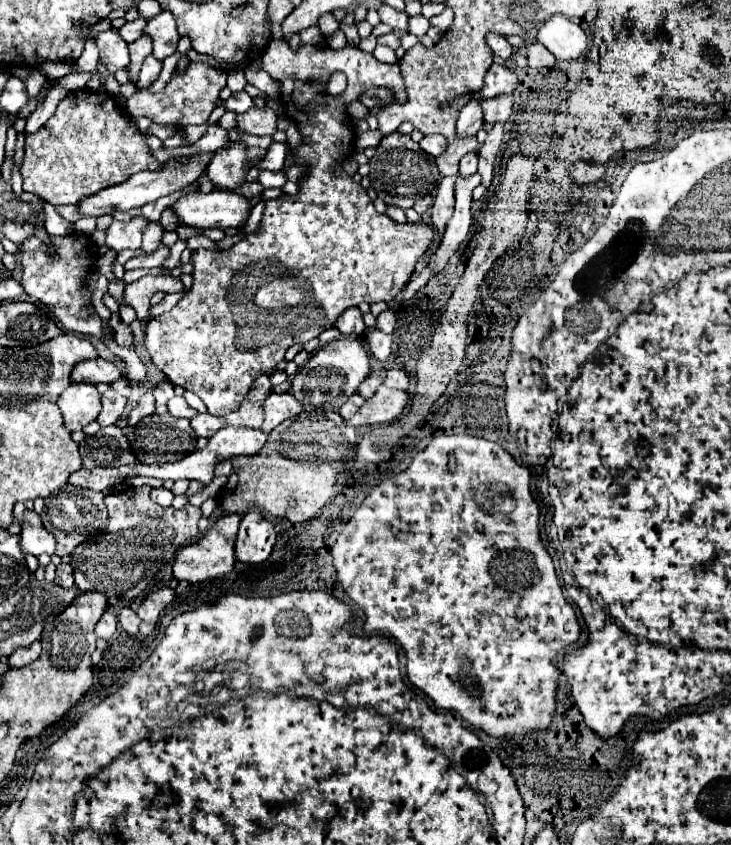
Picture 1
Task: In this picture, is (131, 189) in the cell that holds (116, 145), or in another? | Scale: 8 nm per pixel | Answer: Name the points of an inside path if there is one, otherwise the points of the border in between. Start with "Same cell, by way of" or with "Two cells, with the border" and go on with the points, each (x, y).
Two cells, with the border (78, 205), (79, 201), (86, 196), (96, 195), (96, 192), (104, 191), (104, 188), (124, 183), (138, 172), (159, 170), (163, 167), (163, 164)

